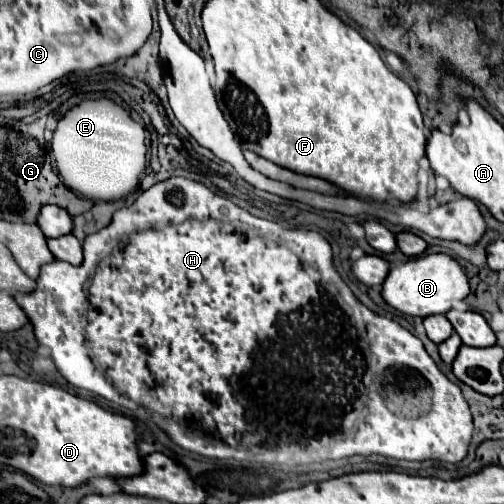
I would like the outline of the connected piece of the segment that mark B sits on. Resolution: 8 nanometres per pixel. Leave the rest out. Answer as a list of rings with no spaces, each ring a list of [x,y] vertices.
[[[426,254],[406,264],[394,266],[384,280],[384,300],[410,316],[426,318],[430,314],[446,314],[454,300],[464,300],[470,294],[470,282],[464,268],[448,254]]]

